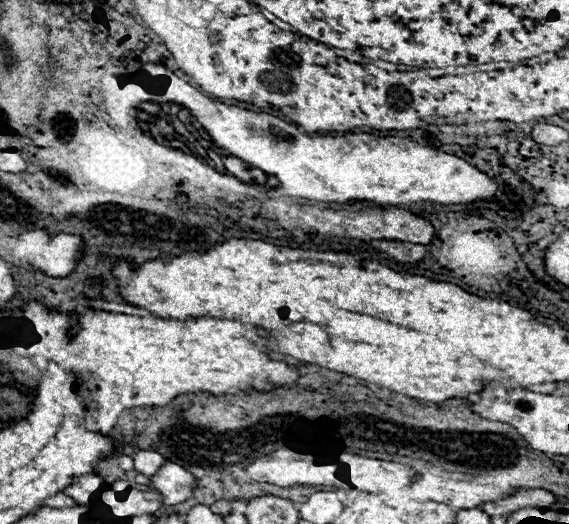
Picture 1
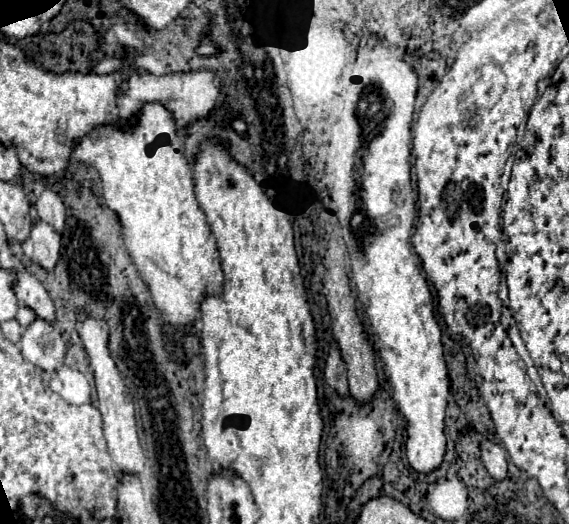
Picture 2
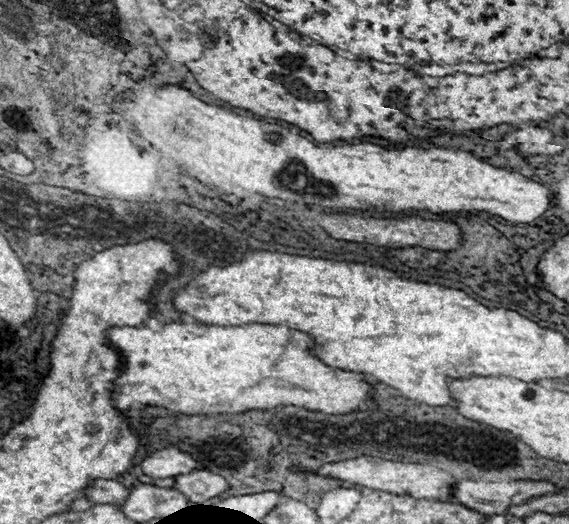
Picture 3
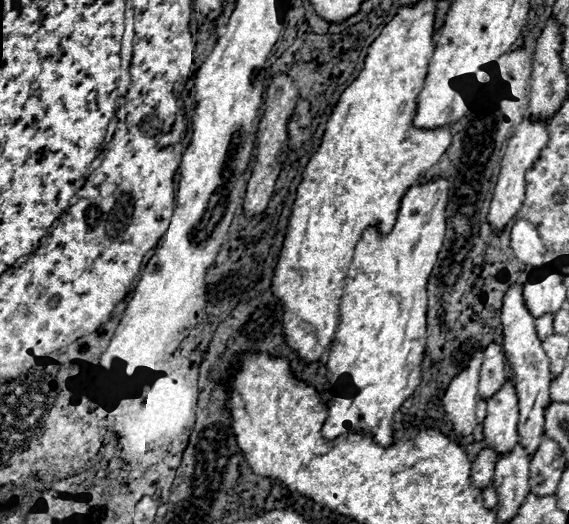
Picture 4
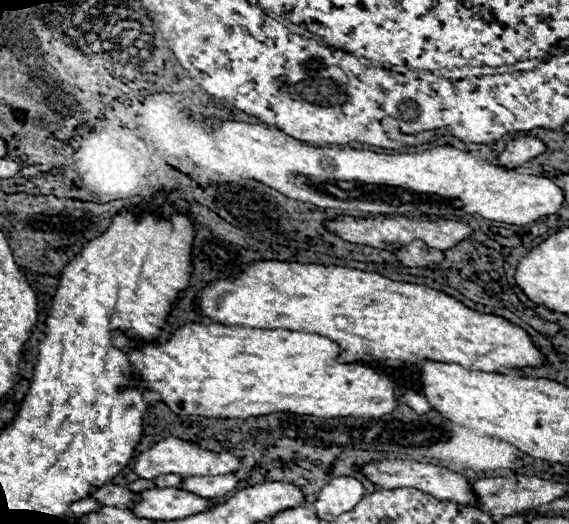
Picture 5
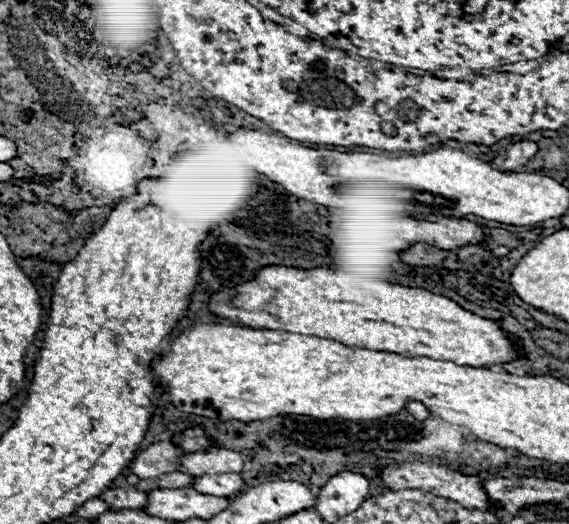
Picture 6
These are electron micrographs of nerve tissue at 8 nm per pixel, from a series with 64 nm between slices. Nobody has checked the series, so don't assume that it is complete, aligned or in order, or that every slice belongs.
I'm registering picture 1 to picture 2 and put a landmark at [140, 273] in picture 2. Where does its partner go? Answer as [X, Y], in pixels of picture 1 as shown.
[243, 401]

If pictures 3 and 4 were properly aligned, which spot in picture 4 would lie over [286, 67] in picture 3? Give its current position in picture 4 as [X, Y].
[95, 230]

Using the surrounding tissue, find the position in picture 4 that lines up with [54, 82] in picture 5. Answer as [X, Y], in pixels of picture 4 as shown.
[69, 469]

